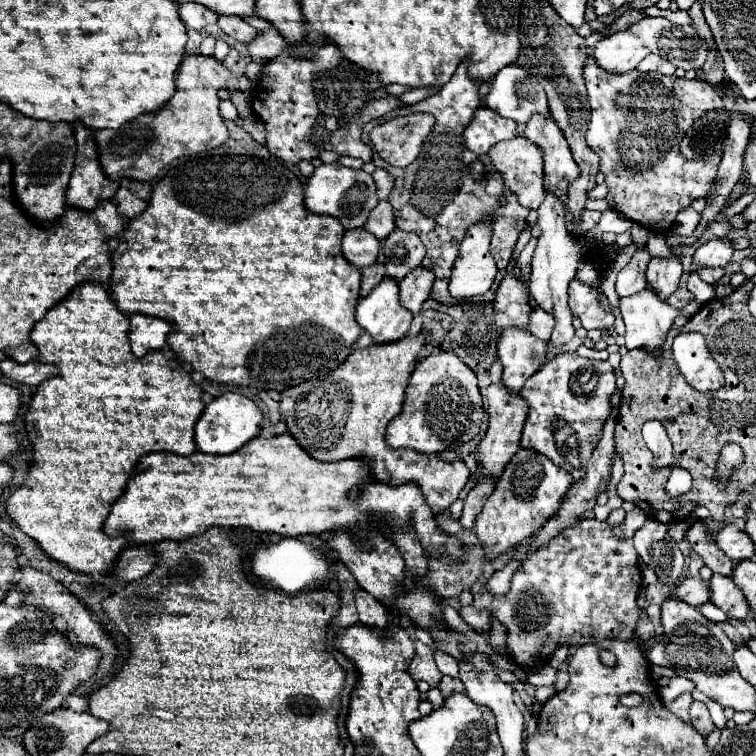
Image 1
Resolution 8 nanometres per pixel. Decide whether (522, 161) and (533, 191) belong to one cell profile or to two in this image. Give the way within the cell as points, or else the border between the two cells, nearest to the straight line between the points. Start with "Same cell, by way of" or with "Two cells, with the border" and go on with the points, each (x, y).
Same cell, by way of (532, 177)

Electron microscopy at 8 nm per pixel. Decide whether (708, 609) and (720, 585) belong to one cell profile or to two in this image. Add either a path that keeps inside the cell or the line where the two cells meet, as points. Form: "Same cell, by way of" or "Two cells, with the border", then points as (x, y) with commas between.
Two cells, with the border (710, 599), (712, 600), (712, 603), (715, 603), (720, 609), (724, 610), (724, 613), (727, 615), (728, 619)

